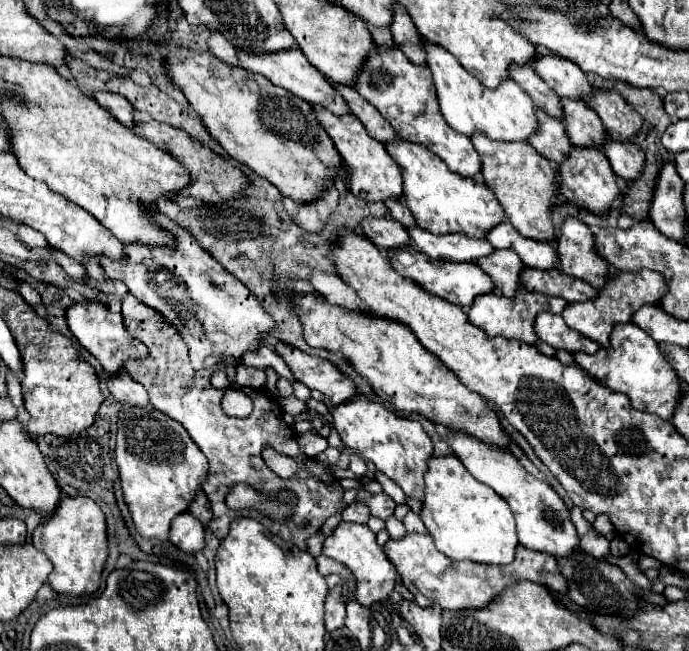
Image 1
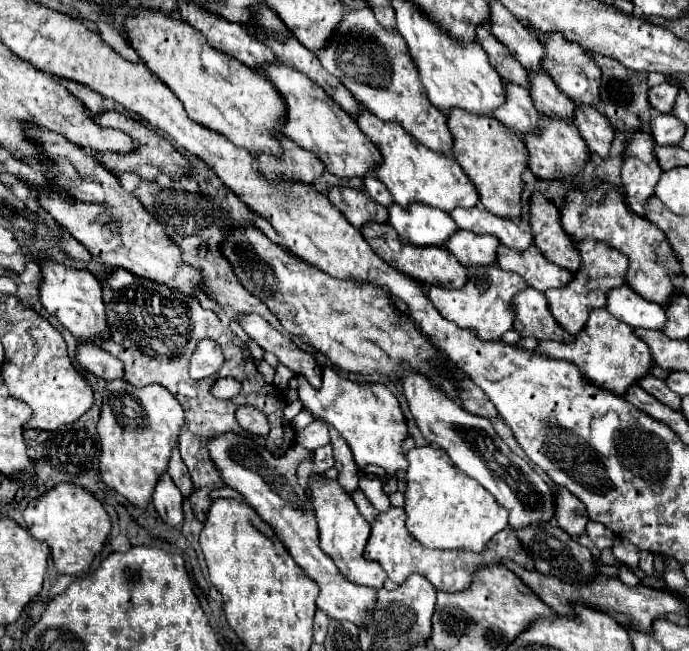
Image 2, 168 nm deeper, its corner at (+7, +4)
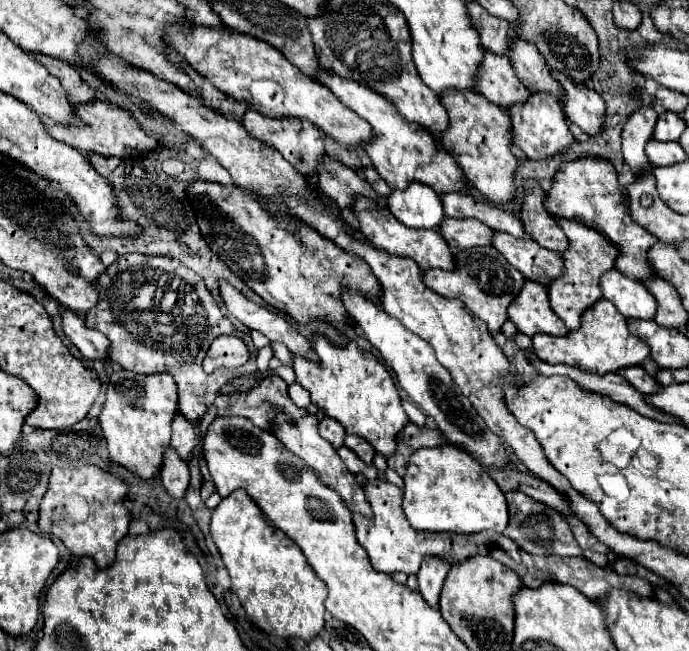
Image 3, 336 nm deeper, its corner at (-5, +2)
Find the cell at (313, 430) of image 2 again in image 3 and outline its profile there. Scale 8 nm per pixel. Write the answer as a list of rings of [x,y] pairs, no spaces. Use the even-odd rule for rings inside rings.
[[[324,417],[324,419],[320,419],[320,435],[322,435],[328,443],[332,443],[336,449],[340,449],[340,447],[344,445],[344,435],[346,435],[346,431],[344,431],[344,427],[342,427],[340,423],[332,421],[330,417]]]

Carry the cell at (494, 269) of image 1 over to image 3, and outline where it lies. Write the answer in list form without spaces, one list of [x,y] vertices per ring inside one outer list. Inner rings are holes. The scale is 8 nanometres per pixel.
[[[444,217],[444,225],[440,225],[440,235],[454,249],[468,249],[476,245],[490,245],[494,231],[488,229],[482,221],[456,221]]]

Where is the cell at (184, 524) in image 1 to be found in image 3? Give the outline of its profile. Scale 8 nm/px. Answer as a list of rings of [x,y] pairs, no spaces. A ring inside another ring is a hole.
[[[170,445],[168,449],[164,449],[164,465],[160,469],[160,479],[168,491],[168,495],[182,499],[186,489],[188,489],[188,481],[190,481],[190,471],[188,471],[188,463],[176,453],[176,449],[172,451]]]

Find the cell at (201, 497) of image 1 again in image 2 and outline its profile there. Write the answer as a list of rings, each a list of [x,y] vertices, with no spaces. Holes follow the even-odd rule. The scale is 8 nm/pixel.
[[[178,449],[172,451],[170,463],[168,463],[168,475],[172,477],[172,481],[176,483],[176,487],[178,487],[180,493],[184,495],[184,499],[190,499],[190,495],[194,493],[194,483],[192,483],[192,479],[190,479],[190,473],[188,473],[184,461],[180,459]]]

